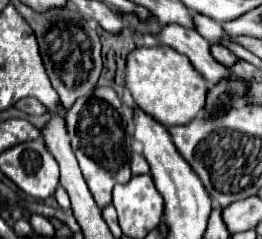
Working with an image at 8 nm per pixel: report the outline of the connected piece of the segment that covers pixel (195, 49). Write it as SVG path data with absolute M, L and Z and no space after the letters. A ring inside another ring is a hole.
M169 25L169 27L163 27L157 41L161 45L173 47L175 51L187 55L189 61L193 63L193 67L209 81L211 87L215 83L221 83L223 79L231 79L231 71L213 59L211 43L207 39L203 39L199 33L185 29L185 27L177 27L177 25L171 27Z

